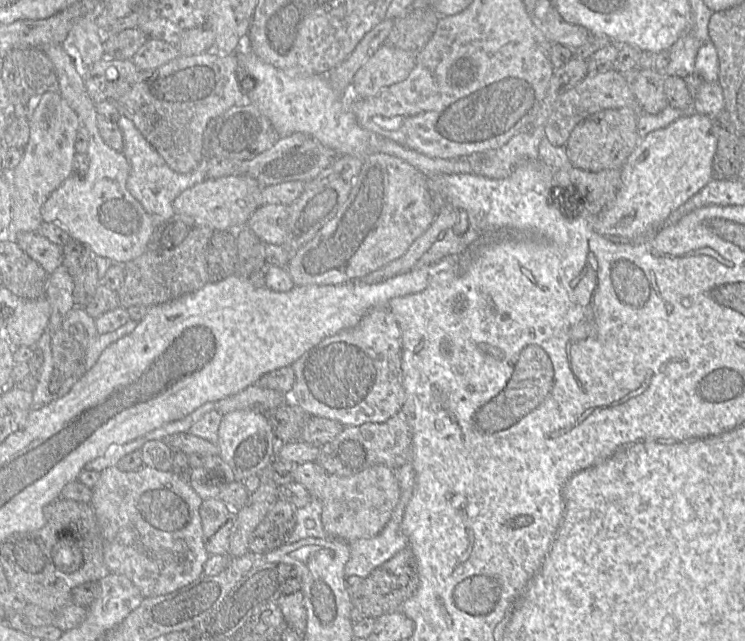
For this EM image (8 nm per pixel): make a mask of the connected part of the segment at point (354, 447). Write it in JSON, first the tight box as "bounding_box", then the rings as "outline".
{"bounding_box":[316,410,412,476],"outline":[[[400,410],[383,423],[364,423],[346,426],[330,442],[320,447],[316,461],[326,472],[338,476],[352,476],[375,466],[385,465],[392,470],[412,461],[412,433]]]}

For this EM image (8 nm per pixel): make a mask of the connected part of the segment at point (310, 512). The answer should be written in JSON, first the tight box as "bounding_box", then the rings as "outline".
{"bounding_box":[287,497,328,543],"outline":[[[312,497],[304,507],[295,509],[296,524],[287,543],[295,543],[305,538],[327,539],[328,535],[321,522],[321,514],[321,502]]]}

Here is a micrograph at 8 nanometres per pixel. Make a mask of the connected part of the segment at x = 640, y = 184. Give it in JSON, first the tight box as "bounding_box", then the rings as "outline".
{"bounding_box":[594,112,717,242],"outline":[[[692,112],[665,128],[650,132],[638,142],[621,168],[621,186],[614,201],[594,217],[594,230],[603,236],[620,236],[644,242],[659,231],[659,223],[683,205],[712,179],[712,162],[717,147],[712,119]]]}

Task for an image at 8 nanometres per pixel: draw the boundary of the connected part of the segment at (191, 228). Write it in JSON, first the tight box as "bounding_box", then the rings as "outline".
{"bounding_box":[117,213,214,307],"outline":[[[180,213],[155,226],[145,251],[123,265],[124,279],[117,291],[119,307],[152,307],[202,288],[208,282],[206,255],[214,231],[201,220]]]}

